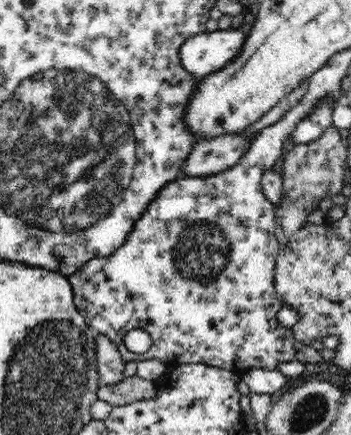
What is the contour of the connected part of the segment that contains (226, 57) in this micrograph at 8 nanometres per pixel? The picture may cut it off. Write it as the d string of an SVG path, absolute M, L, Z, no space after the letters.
M231 27L197 34L181 47L181 62L185 69L203 79L232 63L243 52L246 39L242 30Z

